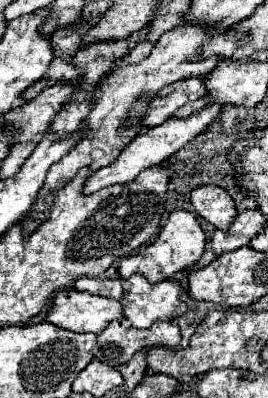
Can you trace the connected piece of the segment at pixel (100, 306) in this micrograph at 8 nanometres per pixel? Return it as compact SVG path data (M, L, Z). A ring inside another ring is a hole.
M63 289L55 295L47 321L75 333L101 333L107 323L121 317L121 303L75 289Z

